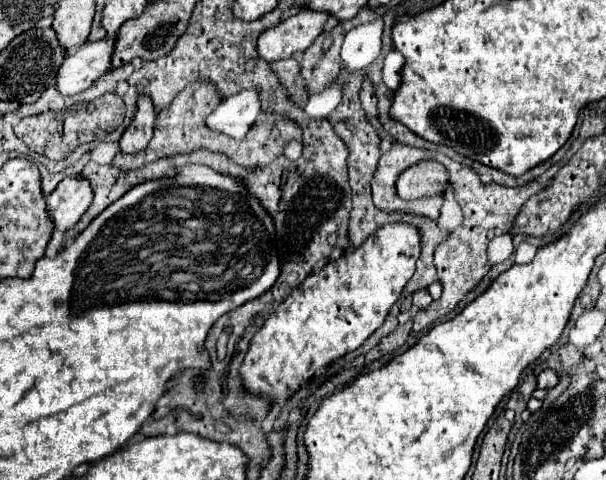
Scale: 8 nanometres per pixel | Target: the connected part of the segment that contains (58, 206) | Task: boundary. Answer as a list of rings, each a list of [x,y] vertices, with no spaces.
[[[66,176],[56,190],[46,198],[46,214],[54,222],[54,230],[70,230],[86,208],[92,204],[92,188],[88,180]]]

